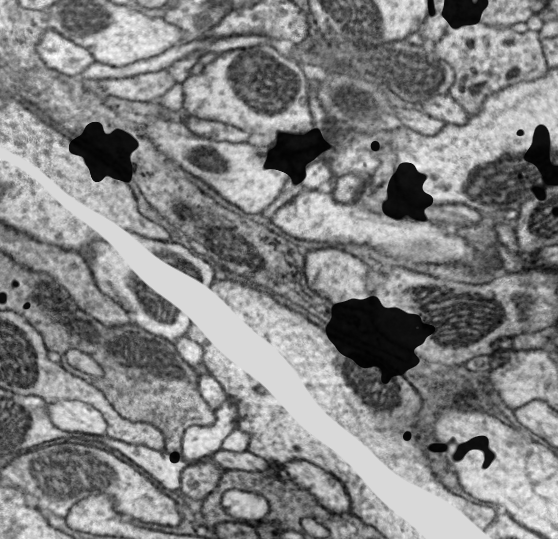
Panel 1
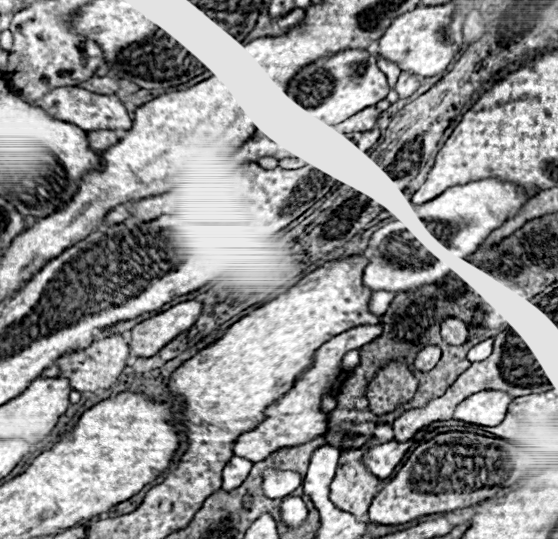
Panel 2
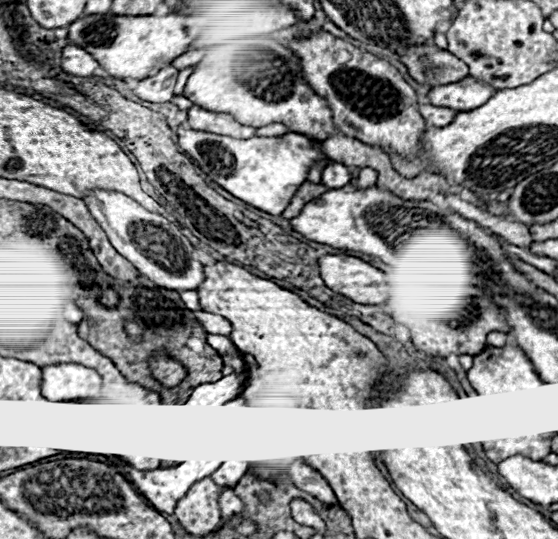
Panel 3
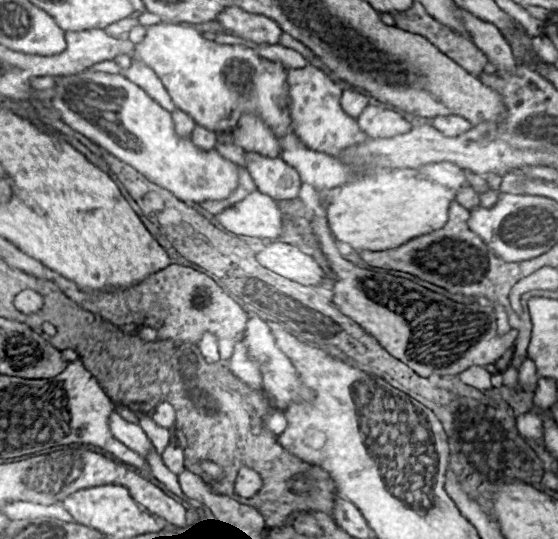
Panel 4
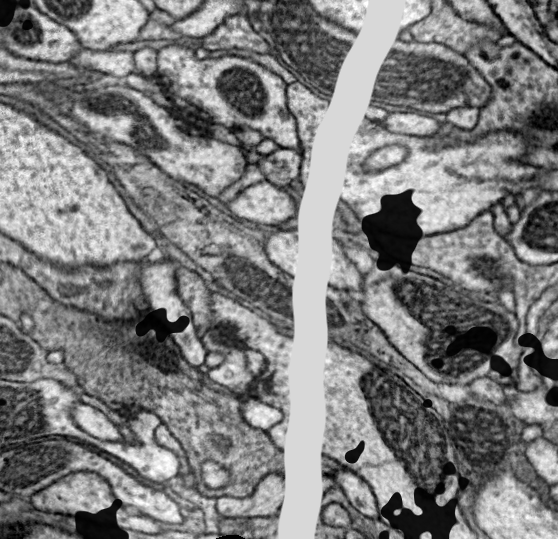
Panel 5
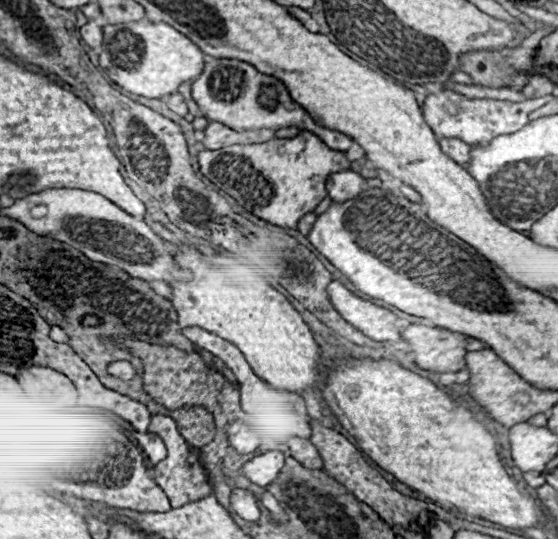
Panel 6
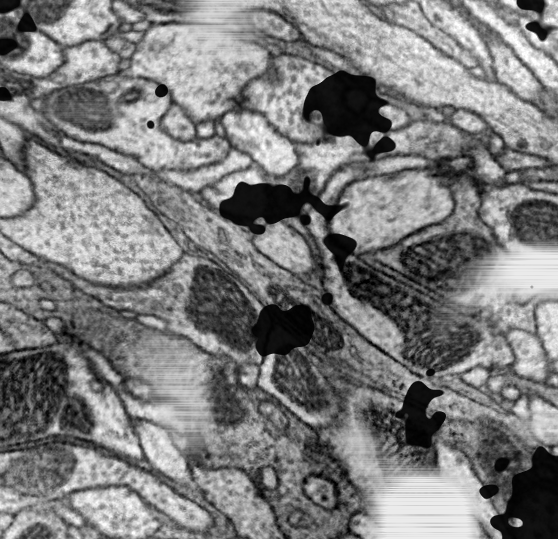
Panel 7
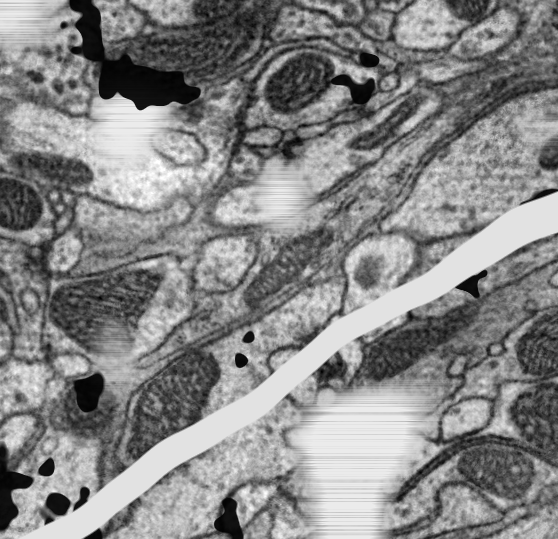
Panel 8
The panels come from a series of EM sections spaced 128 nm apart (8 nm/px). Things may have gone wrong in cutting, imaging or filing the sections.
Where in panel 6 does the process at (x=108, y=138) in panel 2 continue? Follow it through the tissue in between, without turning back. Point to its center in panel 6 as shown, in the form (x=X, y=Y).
(x=460, y=151)

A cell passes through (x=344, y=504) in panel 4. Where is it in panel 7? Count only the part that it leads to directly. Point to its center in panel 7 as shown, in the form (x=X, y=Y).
(x=363, y=525)

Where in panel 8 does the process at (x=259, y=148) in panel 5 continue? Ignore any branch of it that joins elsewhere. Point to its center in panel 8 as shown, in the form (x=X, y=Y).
(x=269, y=137)

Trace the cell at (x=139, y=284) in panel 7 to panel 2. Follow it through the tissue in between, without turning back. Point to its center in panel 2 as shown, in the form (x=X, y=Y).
(x=540, y=127)

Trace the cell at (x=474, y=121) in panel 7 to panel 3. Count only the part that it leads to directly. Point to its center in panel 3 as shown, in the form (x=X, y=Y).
(x=467, y=95)

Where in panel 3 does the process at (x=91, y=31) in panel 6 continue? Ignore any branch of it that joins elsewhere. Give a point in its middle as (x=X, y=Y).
(x=76, y=62)

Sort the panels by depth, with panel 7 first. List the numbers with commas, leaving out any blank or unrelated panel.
7, 4, 5, 8, 1, 3, 2, 6

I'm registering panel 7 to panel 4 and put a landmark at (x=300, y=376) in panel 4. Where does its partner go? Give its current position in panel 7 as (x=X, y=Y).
(x=310, y=384)

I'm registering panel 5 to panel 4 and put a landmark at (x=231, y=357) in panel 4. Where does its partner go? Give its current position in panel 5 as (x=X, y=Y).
(x=219, y=362)

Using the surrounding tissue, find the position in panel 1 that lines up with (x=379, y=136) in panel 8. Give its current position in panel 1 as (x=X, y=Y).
(x=173, y=150)

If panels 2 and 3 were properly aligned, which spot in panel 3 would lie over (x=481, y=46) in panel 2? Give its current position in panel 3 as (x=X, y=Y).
(x=78, y=73)

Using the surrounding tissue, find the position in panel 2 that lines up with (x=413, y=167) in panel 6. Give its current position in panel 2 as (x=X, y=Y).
(x=136, y=179)

